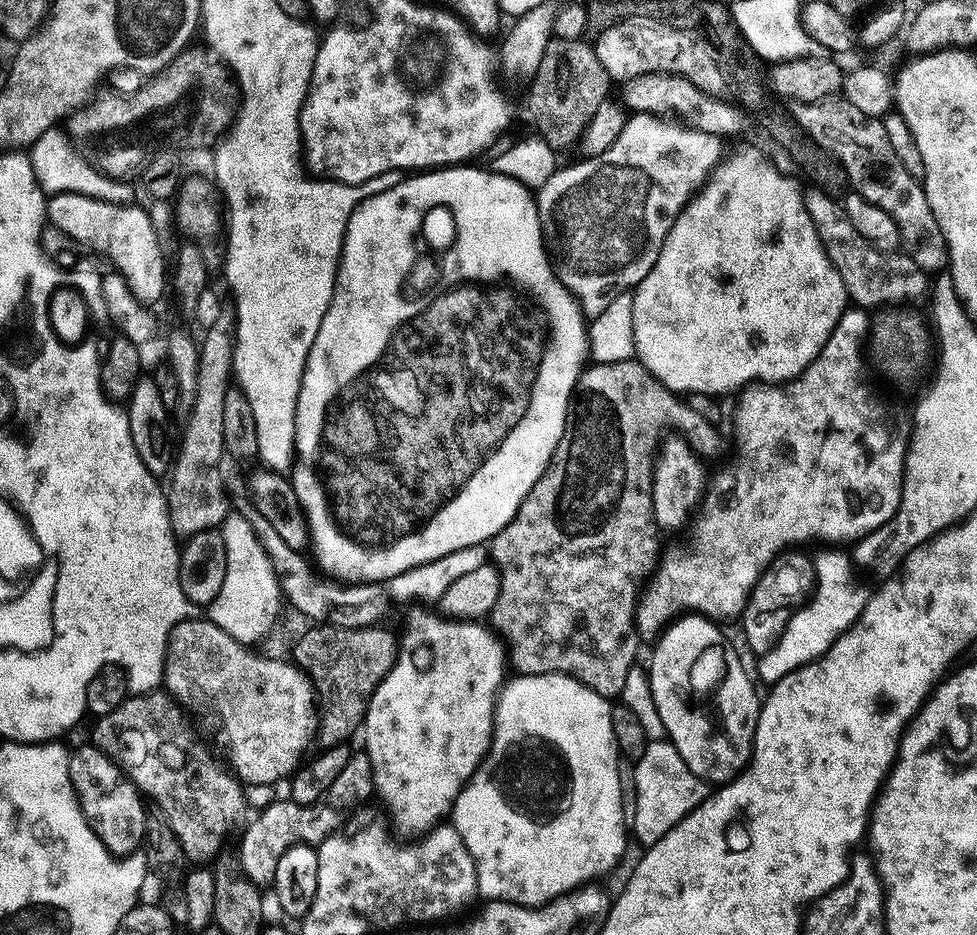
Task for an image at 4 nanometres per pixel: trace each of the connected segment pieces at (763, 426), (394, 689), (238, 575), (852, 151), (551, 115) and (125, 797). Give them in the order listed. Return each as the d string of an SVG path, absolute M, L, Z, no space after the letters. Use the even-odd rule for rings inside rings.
M849 306L845 308L842 318L838 318L838 326L834 326L830 338L826 338L826 346L822 346L818 358L814 358L814 362L810 362L810 366L806 366L806 370L802 370L800 376L794 377L787 384L757 382L739 393L740 401L736 404L736 465L730 470L718 473L716 477L714 475L711 477L707 491L694 516L696 534L692 549L687 553L665 551L654 575L647 581L636 606L636 630L641 637L659 637L660 633L681 613L699 614L717 622L725 622L724 620L730 619L731 616L739 617L748 604L748 595L752 593L752 587L760 581L760 576L764 572L773 567L776 557L785 550L793 546L804 546L800 544L808 544L811 540L817 540L820 546L851 545L861 540L866 534L878 530L896 513L904 485L904 463L910 439L910 420L909 417L904 417L898 409L891 408L876 393L876 388L872 385L871 378L868 377L870 364L866 359L866 345L869 335L869 313L859 306Z
M416 606L412 613L404 620L404 636L399 637L399 648L396 654L396 664L386 674L386 678L382 678L382 682L378 686L378 690L374 690L372 701L368 703L368 709L364 715L362 725L362 733L364 732L363 751L370 755L370 766L372 767L372 783L374 785L375 795L380 795L380 800L385 804L387 815L390 817L391 823L396 824L404 832L416 832L412 834L423 834L436 827L451 813L454 802L458 798L458 794L466 786L468 779L474 775L476 768L484 761L484 755L488 752L488 747L492 744L492 727L494 726L494 710L496 709L496 697L500 695L501 688L506 683L506 675L504 676L504 664L506 668L506 645L503 640L493 639L492 644L492 660L488 660L484 664L484 652L480 647L484 644L484 635L490 632L487 623L478 620L454 620L439 611L427 612L427 607ZM436 748L440 748L440 756L432 756L436 752Z
M233 515L230 520L232 532L222 531L222 542L226 542L226 576L222 578L222 590L212 600L210 619L230 638L239 644L256 646L276 628L276 615L282 605L280 580L276 576L274 566L266 554L266 550L250 528L246 518Z
M839 95L816 104L797 103L793 108L796 109L790 115L791 119L815 144L822 146L822 150L826 150L842 165L851 191L866 198L866 202L874 202L874 206L882 206L882 210L894 218L903 255L912 259L923 272L939 273L948 263L944 235L926 202L923 183L905 170L894 146L890 146L890 132L884 129L885 121L862 114L858 106L850 106L847 98Z
M583 39L549 40L538 70L530 77L532 89L528 92L528 104L536 119L535 131L557 150L575 149L579 145L580 135L590 126L594 114L598 114L598 106L610 96L610 81L602 62L598 62L596 49L591 43L584 43Z
M85 742L77 752L69 755L68 769L82 814L86 822L90 822L94 834L98 834L113 856L131 856L143 845L148 817L145 801L136 783L91 742Z

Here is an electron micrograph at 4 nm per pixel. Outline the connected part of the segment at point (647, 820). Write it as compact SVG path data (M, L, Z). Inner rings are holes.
M652 742L642 754L642 758L635 761L636 773L630 780L631 787L638 794L638 810L634 814L631 827L649 832L649 837L664 836L687 812L693 812L710 794L710 788L705 781L689 773L682 762L682 754L667 742Z

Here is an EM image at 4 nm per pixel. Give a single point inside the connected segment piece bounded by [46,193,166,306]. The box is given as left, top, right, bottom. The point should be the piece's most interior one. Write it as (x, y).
(125, 233)

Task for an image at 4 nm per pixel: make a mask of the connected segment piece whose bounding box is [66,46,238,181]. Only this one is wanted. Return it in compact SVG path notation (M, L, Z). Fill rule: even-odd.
M189 46L176 56L162 72L151 77L133 96L124 96L113 104L91 103L82 111L77 110L66 121L66 132L86 153L93 167L115 180L132 178L148 165L148 161L165 146L180 148L211 149L232 127L238 111L238 88L227 68L213 58L203 47Z

